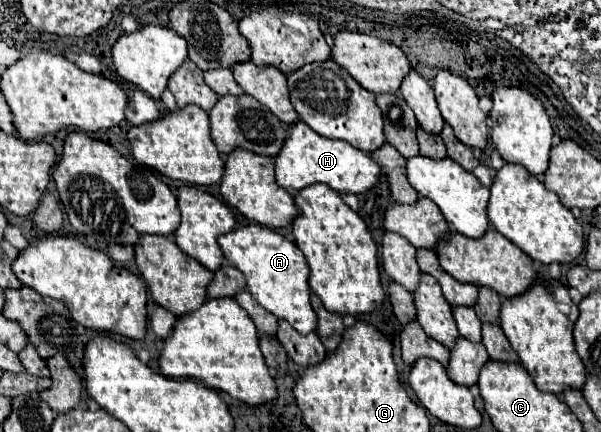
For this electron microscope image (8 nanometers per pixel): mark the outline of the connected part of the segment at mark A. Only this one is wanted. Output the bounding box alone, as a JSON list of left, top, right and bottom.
[219,224,317,334]

